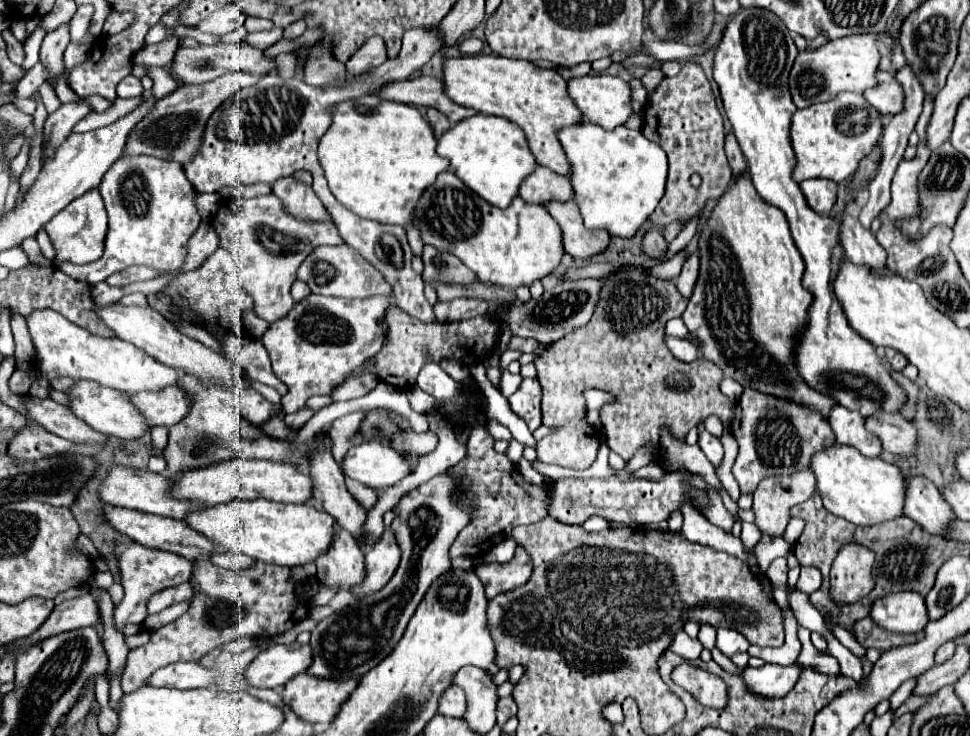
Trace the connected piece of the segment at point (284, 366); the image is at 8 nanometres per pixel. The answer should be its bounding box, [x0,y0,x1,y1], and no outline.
[261,293,389,415]

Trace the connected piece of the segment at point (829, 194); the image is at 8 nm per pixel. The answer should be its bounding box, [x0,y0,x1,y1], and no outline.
[799,179,837,213]

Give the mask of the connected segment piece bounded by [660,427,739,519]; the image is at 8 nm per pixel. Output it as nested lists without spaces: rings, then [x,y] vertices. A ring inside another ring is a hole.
[[[665,427],[661,428],[660,444],[662,450],[667,451],[667,467],[669,467],[669,469],[679,467],[679,465],[685,465],[685,469],[689,469],[691,473],[699,475],[711,489],[715,489],[715,491],[721,495],[723,505],[725,505],[725,507],[729,509],[729,513],[737,519],[737,513],[739,513],[737,503],[727,497],[727,493],[725,493],[723,487],[721,487],[719,477],[715,477],[715,467],[707,461],[705,453],[703,453],[697,445],[685,445],[684,442],[677,441]]]

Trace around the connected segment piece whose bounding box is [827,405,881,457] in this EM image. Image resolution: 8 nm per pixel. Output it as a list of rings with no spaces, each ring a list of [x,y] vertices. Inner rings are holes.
[[[833,405],[827,419],[829,419],[829,425],[835,433],[837,443],[851,445],[867,457],[879,457],[881,441],[863,427],[865,417],[861,413],[849,411],[843,405]]]

